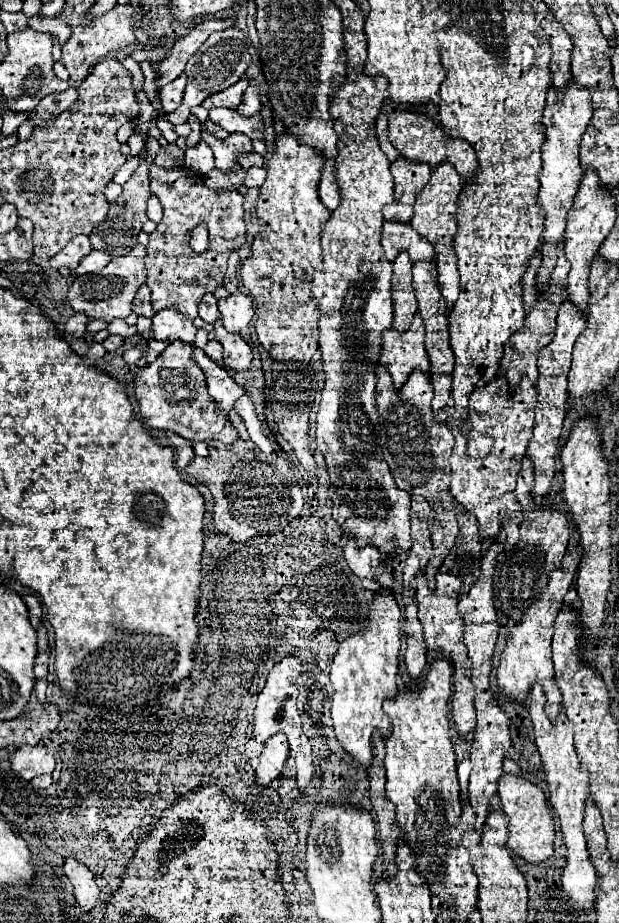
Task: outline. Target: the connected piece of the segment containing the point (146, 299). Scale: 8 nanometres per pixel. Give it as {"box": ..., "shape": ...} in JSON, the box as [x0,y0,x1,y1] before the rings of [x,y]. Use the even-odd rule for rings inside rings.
{"box":[133,284,153,318],"shape":[[[143,284],[135,298],[133,298],[133,312],[139,314],[139,316],[147,316],[147,318],[153,318],[153,308],[151,308],[151,292],[149,292],[149,286]]]}

